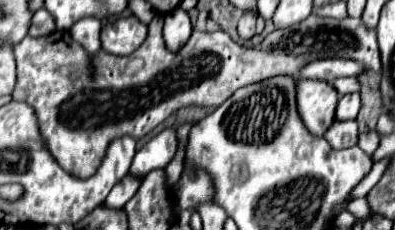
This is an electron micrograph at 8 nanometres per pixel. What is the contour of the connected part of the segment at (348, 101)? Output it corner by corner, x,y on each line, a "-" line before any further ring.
350,93
340,97
338,107
336,107
336,119
338,121
346,121
346,119
356,119
360,109
360,95
358,93

